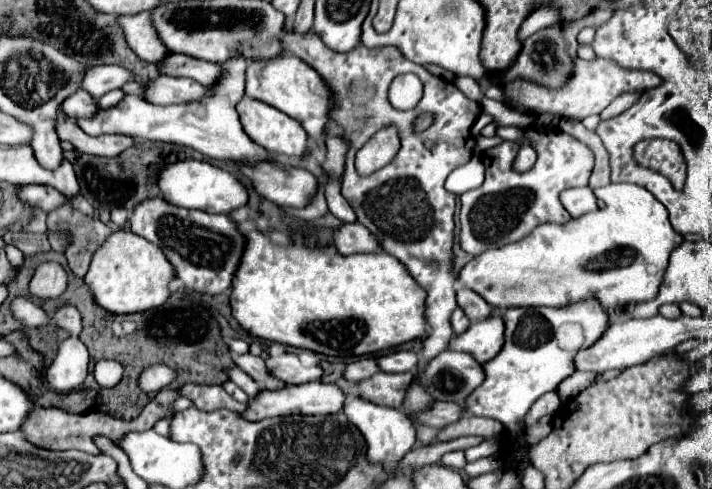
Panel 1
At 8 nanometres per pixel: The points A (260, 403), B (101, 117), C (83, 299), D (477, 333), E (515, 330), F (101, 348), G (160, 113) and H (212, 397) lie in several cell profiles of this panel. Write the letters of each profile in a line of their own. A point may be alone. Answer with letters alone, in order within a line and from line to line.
A
B G
C F
D
E
H

